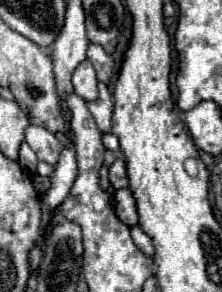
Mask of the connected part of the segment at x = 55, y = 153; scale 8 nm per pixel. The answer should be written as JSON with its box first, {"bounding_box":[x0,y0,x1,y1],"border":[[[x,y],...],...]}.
{"bounding_box":[26,124,62,164],"border":[[[30,124],[28,130],[26,130],[26,142],[28,142],[28,146],[36,152],[38,160],[44,160],[44,162],[48,162],[48,164],[56,164],[56,162],[58,162],[62,144],[60,144],[60,140],[58,140],[52,132],[48,132],[46,128]]]}

